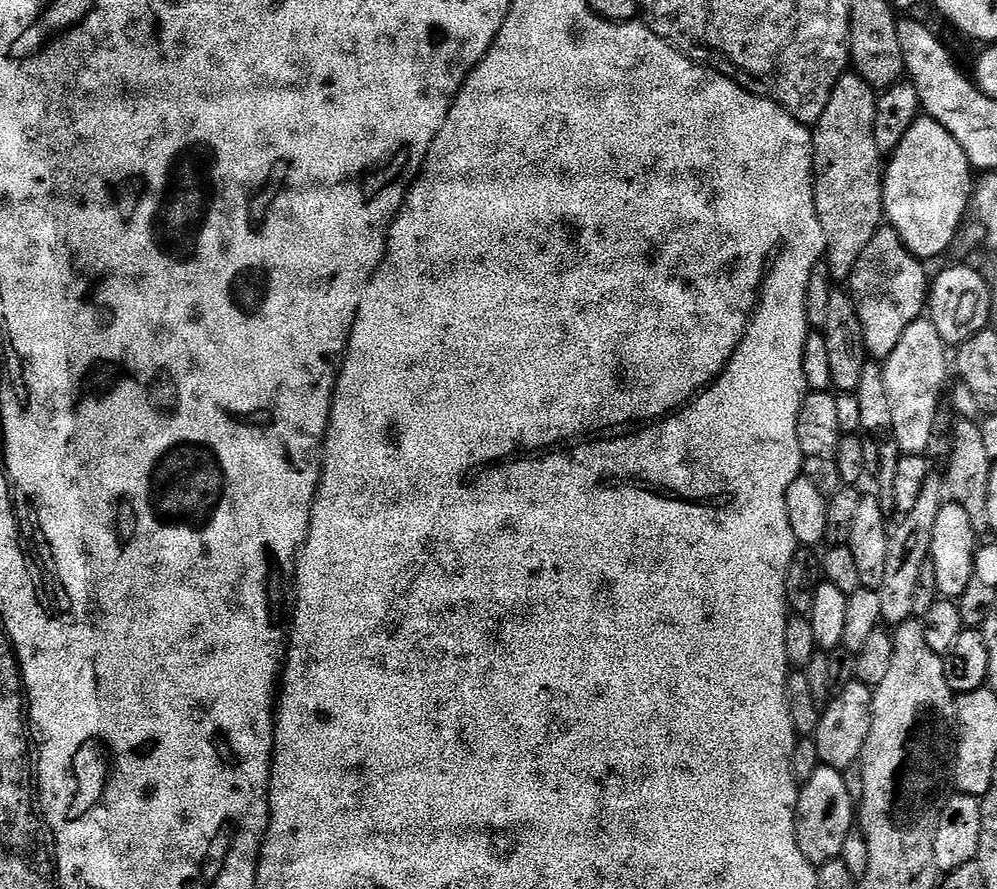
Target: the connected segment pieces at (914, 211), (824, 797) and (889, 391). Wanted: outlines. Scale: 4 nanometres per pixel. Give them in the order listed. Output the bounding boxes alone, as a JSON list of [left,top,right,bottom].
[[884,114,974,261],[796,766,854,865],[883,318,950,454]]

